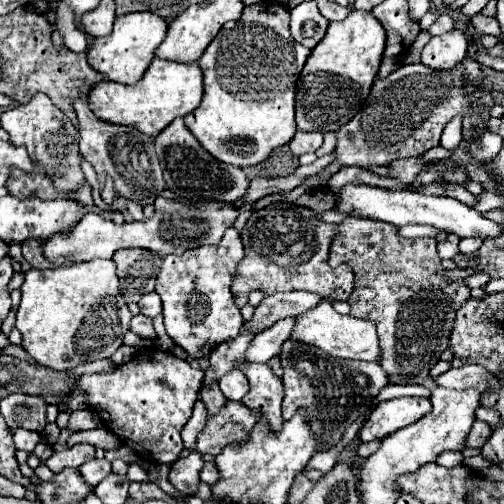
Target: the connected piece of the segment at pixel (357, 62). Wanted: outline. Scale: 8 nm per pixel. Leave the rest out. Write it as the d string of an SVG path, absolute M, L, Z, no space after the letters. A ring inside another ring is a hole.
M352 10L342 22L330 22L326 36L312 50L296 84L298 130L336 130L346 124L364 104L378 76L386 48L386 30L372 12Z

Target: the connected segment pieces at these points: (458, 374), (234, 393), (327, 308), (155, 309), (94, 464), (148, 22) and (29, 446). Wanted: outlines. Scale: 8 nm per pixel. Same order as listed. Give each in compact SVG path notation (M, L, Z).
M466 364L466 366L460 366L460 368L450 368L448 372L436 376L434 382L438 386L454 388L454 390L458 390L458 388L480 388L480 392L496 386L496 380L492 378L492 374L488 374L486 368L474 366L474 364Z
M234 368L228 374L224 374L218 384L228 400L242 400L242 396L248 392L248 380L240 368Z
M320 300L320 304L312 312L300 314L300 324L296 324L296 332L292 332L292 338L318 346L330 356L350 358L350 360L368 360L368 362L380 360L376 322L368 318L354 318L350 314L338 314L328 300Z
M148 292L142 296L142 300L138 302L140 306L140 312L148 318L156 318L158 314L162 314L162 300L156 292Z
M94 458L94 460L88 460L86 464L82 464L80 468L80 474L84 474L86 476L86 480L88 480L88 484L92 484L92 486L96 486L98 482L102 482L112 470L110 470L110 462L106 460L106 458Z
M130 12L116 16L112 34L104 38L96 38L88 48L88 62L92 68L108 76L112 82L120 84L136 84L148 70L156 48L164 42L168 32L168 22L154 12Z
M16 428L12 432L12 438L14 438L16 450L26 450L26 452L32 452L34 446L36 446L36 442L40 442L40 434L38 432L24 430L24 428Z

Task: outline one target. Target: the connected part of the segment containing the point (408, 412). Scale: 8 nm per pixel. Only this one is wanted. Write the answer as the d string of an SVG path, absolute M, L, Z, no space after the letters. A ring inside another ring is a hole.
M404 396L380 402L364 422L360 430L360 440L370 442L376 438L386 438L388 434L420 420L428 412L432 412L432 404L428 398Z

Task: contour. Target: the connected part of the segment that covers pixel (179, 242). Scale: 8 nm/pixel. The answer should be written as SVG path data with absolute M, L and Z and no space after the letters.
M158 196L156 214L148 220L118 226L112 220L106 220L98 214L88 214L70 232L54 234L48 240L44 240L42 250L44 250L46 260L52 262L54 266L62 266L64 262L92 260L92 258L112 258L116 250L134 248L134 246L152 250L164 258L168 254L182 254L188 248L198 248L204 244L218 244L224 230L230 228L236 218L238 218L238 212L230 204L208 202L208 204L196 206L196 204L182 204L178 200L166 200Z

